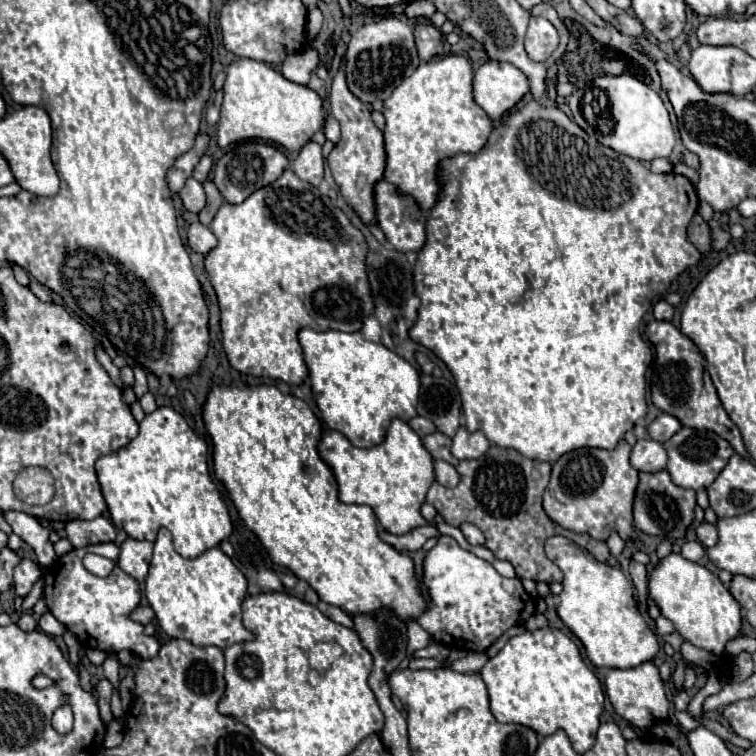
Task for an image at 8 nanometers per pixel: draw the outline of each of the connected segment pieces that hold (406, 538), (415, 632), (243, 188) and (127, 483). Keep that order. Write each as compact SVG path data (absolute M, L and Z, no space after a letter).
M426 524L426 526L414 528L414 530L410 530L404 536L394 536L394 534L386 532L386 530L380 530L380 538L384 542L388 542L390 546L394 546L398 552L406 552L406 550L408 552L416 552L416 550L420 550L424 546L424 542L428 538L438 538L438 536L440 536L440 532L438 532L438 528L434 524Z
M410 620L407 623L407 631L407 656L411 656L415 651L428 646L432 641L431 636L421 628L416 620Z
M248 140L248 142L240 142L240 144L234 144L228 148L228 152L218 160L212 180L218 186L218 190L226 202L240 204L258 188L264 188L264 186L272 184L276 178L280 178L280 174L286 168L288 168L288 160L280 150L276 150L274 146L270 146L266 142Z
M156 408L148 414L140 422L140 434L126 448L96 460L96 474L114 526L124 528L128 536L136 540L154 542L158 530L164 526L172 532L174 548L180 556L198 558L202 552L220 546L220 542L232 534L228 508L208 470L208 446L198 434L194 434L182 414L172 408Z

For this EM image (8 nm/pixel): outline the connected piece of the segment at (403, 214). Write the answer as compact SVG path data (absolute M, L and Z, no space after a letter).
M380 180L374 188L376 192L376 216L378 216L378 228L386 234L388 242L400 250L400 252L408 252L408 250L422 250L424 242L426 242L426 214L420 208L420 204L410 196L400 192L394 184Z

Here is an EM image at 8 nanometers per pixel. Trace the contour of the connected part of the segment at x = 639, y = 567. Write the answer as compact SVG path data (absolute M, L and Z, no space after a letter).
M632 560L630 562L630 578L636 586L638 601L646 606L648 599L648 572L646 566Z

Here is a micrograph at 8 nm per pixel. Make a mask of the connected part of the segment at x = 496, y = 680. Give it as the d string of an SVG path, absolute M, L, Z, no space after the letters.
M540 628L512 636L506 646L482 668L490 696L490 710L498 722L522 724L538 736L550 736L558 728L566 732L578 754L594 746L604 708L600 680L584 664L578 646L558 628Z

